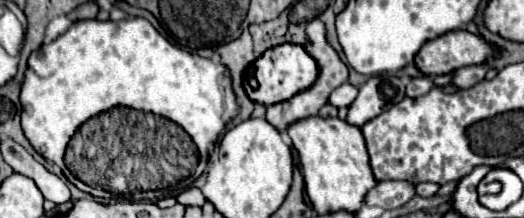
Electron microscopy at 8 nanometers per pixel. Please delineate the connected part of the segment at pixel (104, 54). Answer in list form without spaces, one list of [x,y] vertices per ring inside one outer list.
[[[142,17],[123,21],[77,21],[55,41],[41,45],[29,57],[29,69],[21,87],[21,105],[21,125],[35,151],[56,163],[78,189],[104,199],[113,195],[79,181],[63,163],[69,139],[79,125],[93,115],[109,111],[111,107],[131,107],[179,123],[199,147],[199,163],[191,177],[182,182],[183,187],[188,188],[206,171],[219,135],[239,113],[231,87],[231,71],[227,71],[223,63],[213,63],[171,43]]]

